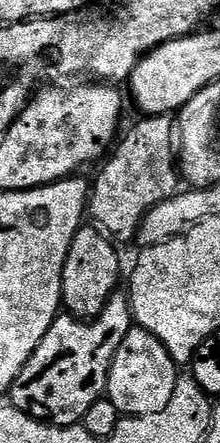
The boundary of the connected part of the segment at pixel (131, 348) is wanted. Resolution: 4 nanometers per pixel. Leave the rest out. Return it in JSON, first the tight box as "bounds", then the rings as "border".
{"bounds":[106,327,177,417],"border":[[[132,327],[129,335],[117,347],[117,355],[111,364],[111,374],[107,380],[106,400],[117,407],[121,415],[144,417],[165,411],[175,394],[177,384],[177,366],[169,351],[149,331]]]}

